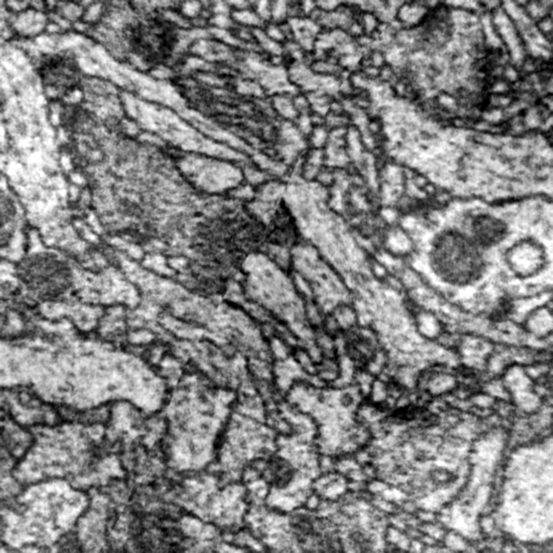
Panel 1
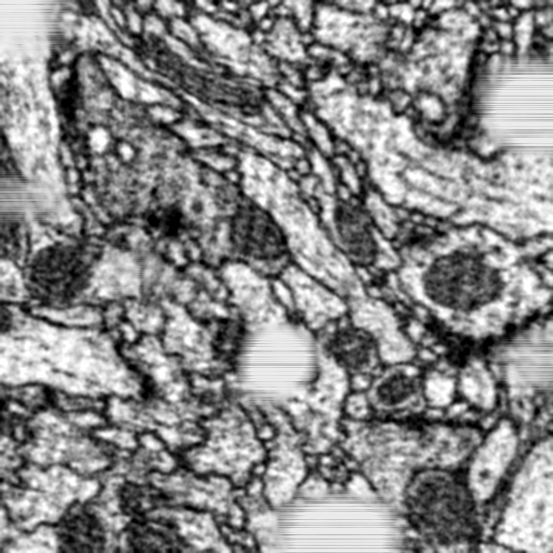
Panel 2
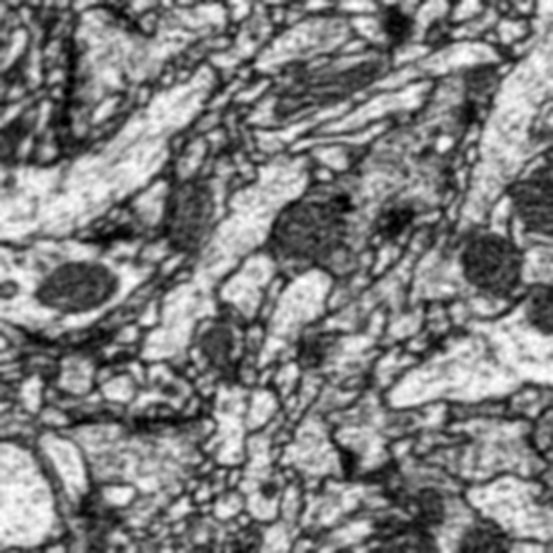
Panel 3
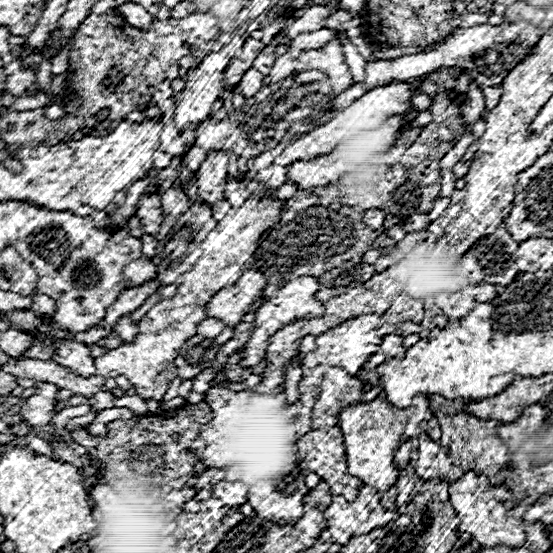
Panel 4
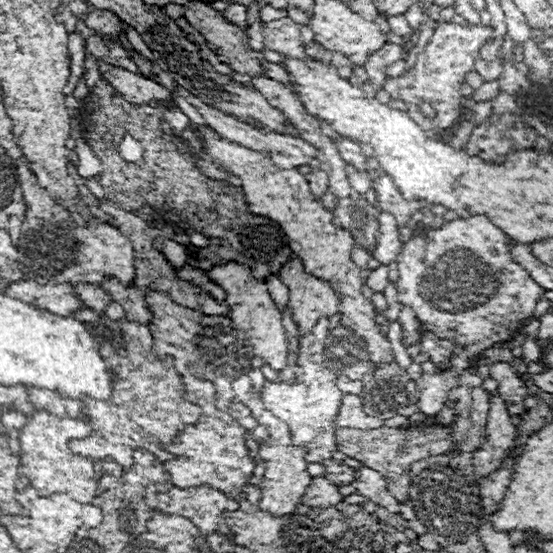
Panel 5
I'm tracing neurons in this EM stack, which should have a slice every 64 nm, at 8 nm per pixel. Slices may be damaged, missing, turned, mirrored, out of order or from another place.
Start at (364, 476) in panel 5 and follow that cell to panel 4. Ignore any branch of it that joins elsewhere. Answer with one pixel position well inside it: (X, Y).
(176, 498)

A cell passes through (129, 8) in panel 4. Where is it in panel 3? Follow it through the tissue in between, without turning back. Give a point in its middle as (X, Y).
(146, 23)

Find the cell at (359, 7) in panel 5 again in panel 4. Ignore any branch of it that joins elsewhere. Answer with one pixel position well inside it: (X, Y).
(205, 1)

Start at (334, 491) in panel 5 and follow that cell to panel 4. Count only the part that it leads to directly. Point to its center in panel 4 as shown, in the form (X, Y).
(233, 494)

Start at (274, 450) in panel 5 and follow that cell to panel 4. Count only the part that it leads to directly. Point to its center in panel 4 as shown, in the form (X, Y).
(275, 488)

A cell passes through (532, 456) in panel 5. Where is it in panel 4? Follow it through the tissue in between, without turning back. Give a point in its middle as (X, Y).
(40, 495)

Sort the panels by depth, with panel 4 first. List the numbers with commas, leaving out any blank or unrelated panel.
4, 1, 3, 2, 5

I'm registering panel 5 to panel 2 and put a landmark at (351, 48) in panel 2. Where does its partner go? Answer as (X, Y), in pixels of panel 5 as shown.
(352, 52)

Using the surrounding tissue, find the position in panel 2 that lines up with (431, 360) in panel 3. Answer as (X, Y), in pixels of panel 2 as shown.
(126, 359)

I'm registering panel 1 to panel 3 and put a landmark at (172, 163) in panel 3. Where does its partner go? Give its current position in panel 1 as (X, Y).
(375, 149)

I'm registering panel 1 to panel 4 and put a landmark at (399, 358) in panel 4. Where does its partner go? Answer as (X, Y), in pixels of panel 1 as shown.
(156, 370)

